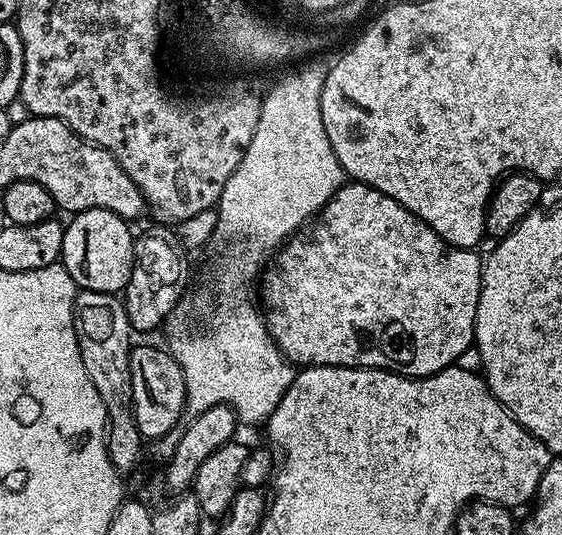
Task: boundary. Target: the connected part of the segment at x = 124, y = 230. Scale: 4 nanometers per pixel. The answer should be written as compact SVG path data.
M87 209L83 213L74 214L66 222L63 230L63 256L61 264L67 268L69 275L80 290L101 291L102 293L122 294L129 283L129 275L135 262L135 237L131 233L132 226L113 211L104 209Z

